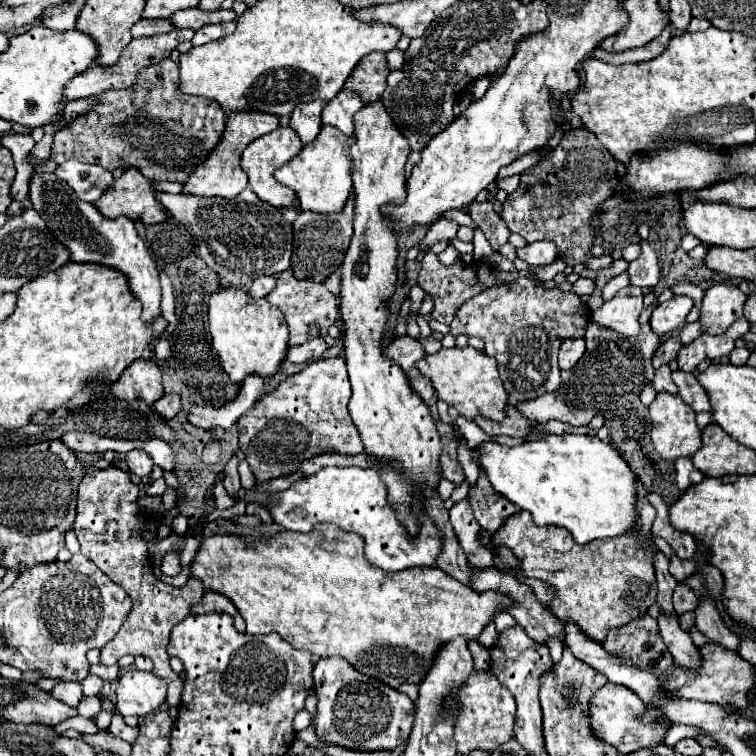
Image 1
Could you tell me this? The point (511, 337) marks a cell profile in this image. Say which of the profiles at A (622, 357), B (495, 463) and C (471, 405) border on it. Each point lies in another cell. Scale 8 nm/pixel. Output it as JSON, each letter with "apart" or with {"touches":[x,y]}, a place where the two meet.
{"A":{"touches":[539,395]},"B":"apart","C":{"touches":[498,374]}}

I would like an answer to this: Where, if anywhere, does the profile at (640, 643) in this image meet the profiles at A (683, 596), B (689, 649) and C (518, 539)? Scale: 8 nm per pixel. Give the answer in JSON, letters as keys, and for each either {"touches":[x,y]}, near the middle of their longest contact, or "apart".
{"A":"apart","B":{"touches":[663,641]},"C":{"touches":[621,625]}}

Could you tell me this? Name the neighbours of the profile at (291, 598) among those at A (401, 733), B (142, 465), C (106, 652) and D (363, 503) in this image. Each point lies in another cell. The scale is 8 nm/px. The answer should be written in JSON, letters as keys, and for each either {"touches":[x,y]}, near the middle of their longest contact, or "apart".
{"A":{"touches":[358,670]},"B":"apart","C":{"touches":[199,580]},"D":{"touches":[363,547]}}

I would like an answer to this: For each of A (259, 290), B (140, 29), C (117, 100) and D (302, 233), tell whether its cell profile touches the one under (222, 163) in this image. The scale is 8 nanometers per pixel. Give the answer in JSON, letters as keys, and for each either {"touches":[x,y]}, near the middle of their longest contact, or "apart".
{"A":"apart","B":"apart","C":{"touches":[210,152]},"D":"apart"}

